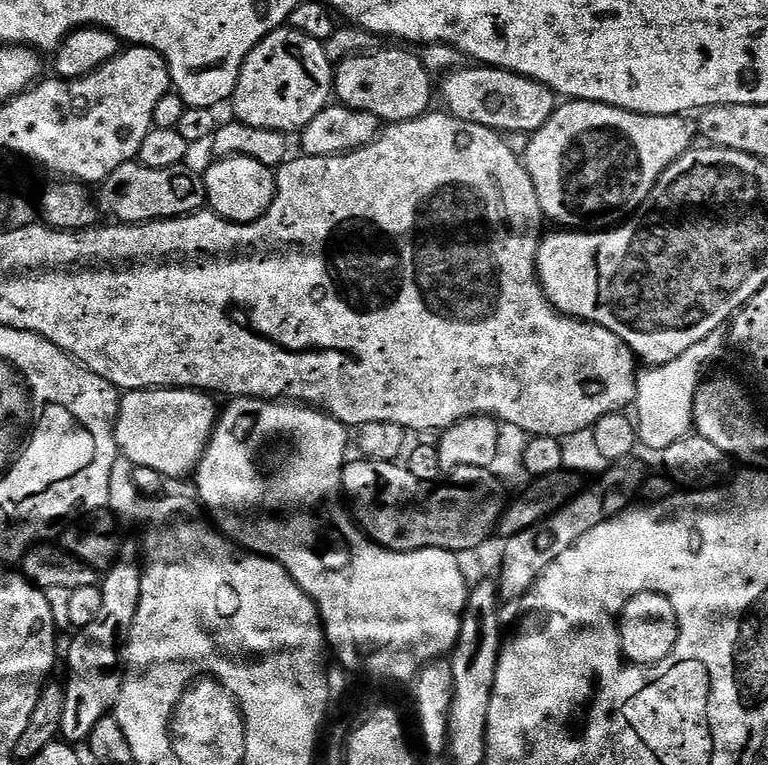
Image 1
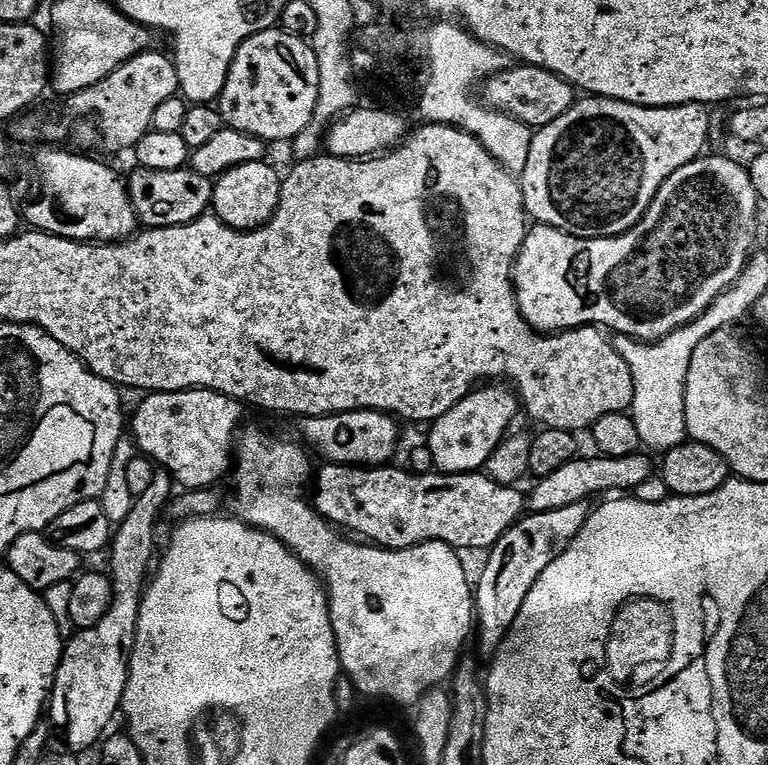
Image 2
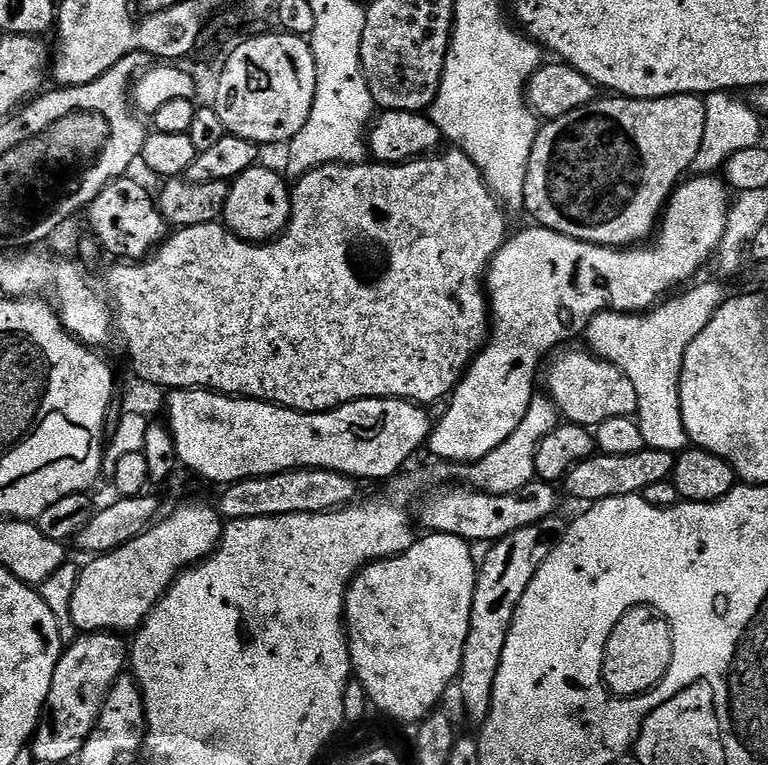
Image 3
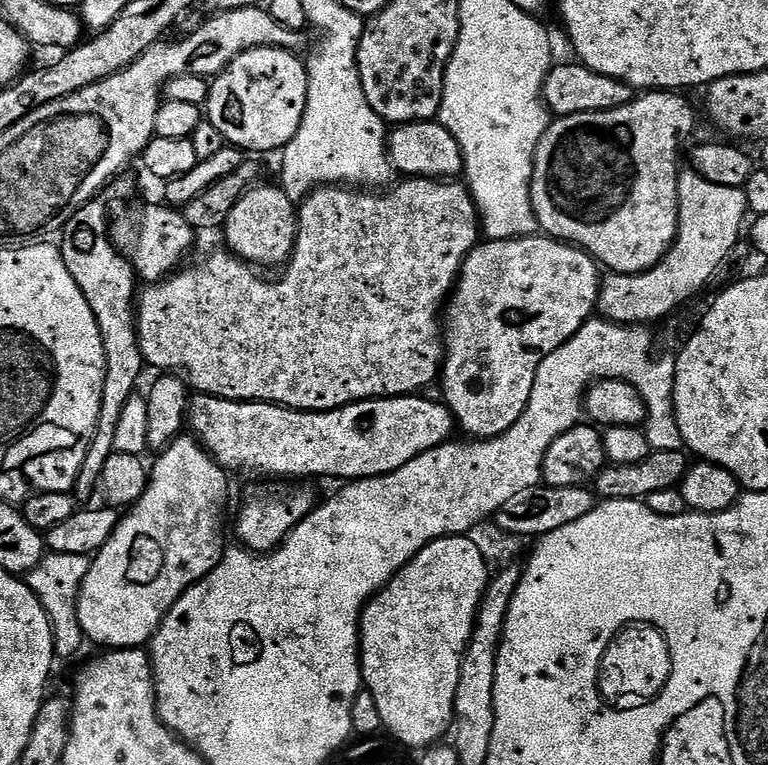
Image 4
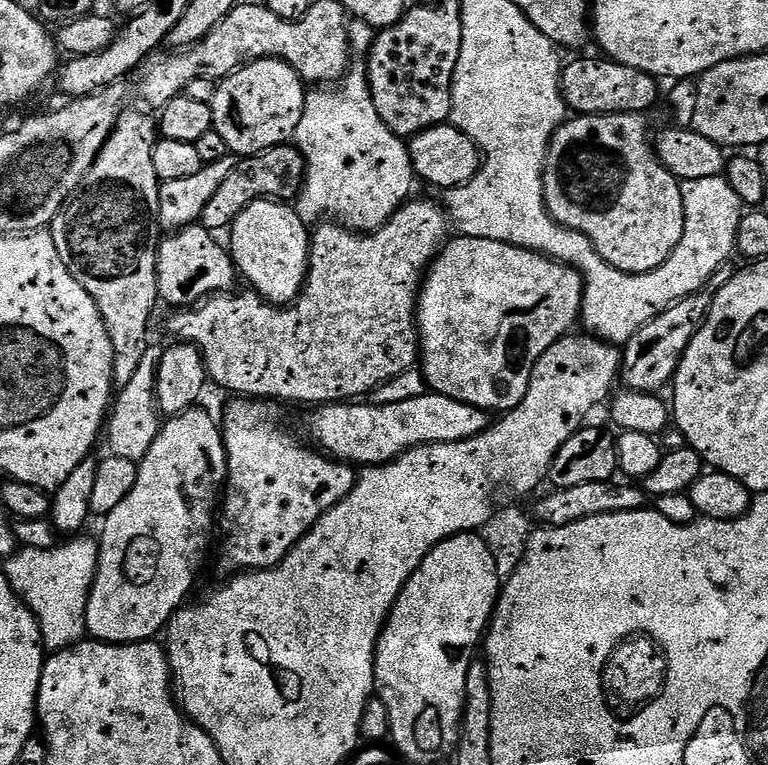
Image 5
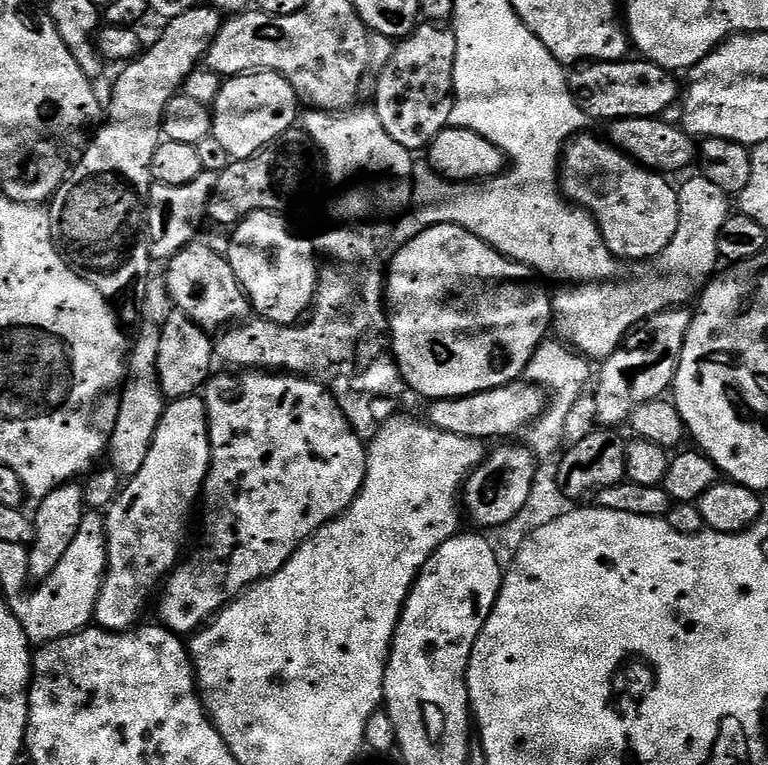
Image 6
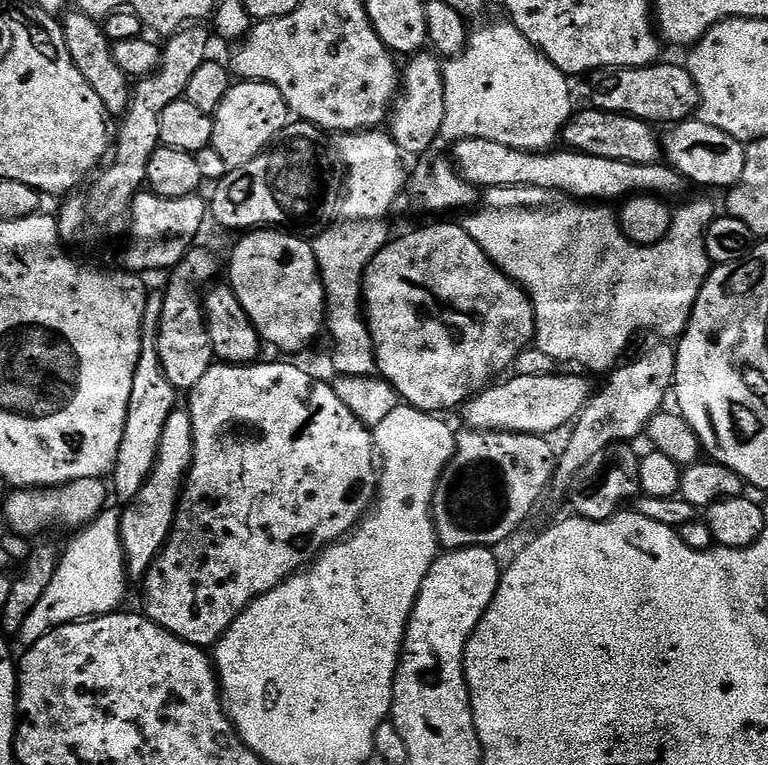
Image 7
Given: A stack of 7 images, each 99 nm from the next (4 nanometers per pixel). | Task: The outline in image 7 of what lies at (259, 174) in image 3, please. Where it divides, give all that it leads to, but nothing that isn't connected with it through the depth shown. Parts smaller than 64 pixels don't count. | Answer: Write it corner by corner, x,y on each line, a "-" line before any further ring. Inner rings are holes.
248,230
237,240
240,241
233,246
228,260
227,279
234,294
238,294
238,302
242,302
242,310
246,310
265,345
273,344
280,352
302,351
326,324
324,284
320,281
311,243
288,230

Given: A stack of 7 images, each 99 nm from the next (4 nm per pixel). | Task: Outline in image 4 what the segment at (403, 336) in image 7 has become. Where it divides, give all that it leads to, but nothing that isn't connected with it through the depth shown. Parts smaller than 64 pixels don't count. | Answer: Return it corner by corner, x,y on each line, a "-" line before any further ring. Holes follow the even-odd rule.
543,234
477,243
460,267
460,279
442,316
442,400
451,410
459,431
461,428
468,435
465,437
488,440
491,436
501,436
522,418
542,358
554,354
558,346
574,338
580,327
593,319
601,283
601,269
587,252

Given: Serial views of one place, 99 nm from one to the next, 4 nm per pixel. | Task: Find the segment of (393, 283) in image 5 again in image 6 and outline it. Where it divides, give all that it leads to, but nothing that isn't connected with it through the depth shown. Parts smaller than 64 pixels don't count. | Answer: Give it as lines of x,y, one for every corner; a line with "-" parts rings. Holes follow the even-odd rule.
328,268
319,273
316,281
316,297
312,300
310,315
303,322
290,324
275,324
259,318
237,323
227,330
221,331
214,340
214,352
224,364
229,364
232,370
271,370
276,374
291,374
305,378
325,378
335,368
348,364
356,356
356,347
363,336
376,332
386,324
386,284
376,272
368,272
364,281
357,286
354,281
339,276
334,269

